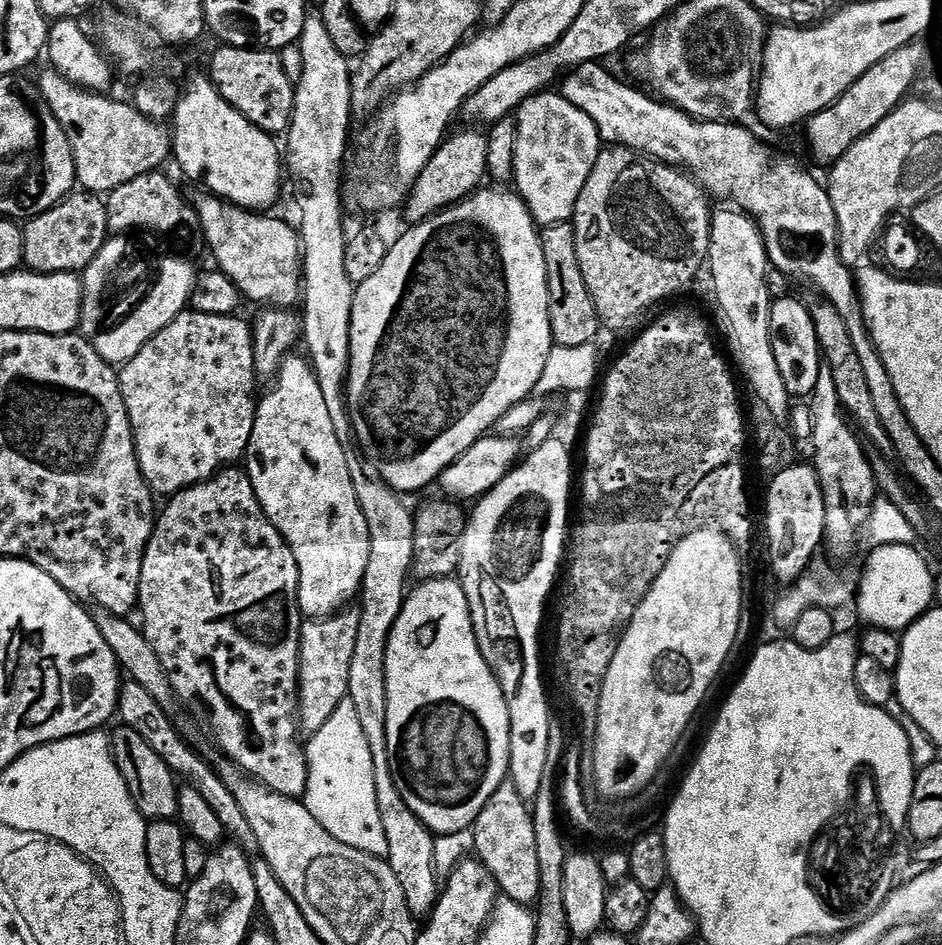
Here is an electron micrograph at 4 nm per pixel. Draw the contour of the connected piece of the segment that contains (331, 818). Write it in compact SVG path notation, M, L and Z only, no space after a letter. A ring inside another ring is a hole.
M343 700L330 714L330 722L322 726L322 730L311 733L306 744L308 757L308 781L302 802L322 822L322 830L326 834L334 834L338 842L346 842L346 846L354 846L354 850L362 850L380 859L385 859L389 852L386 832L382 827L382 818L378 811L378 794L374 794L374 758L370 758L370 746L366 743L366 734L362 734L362 725L358 722L358 714L354 710L354 702Z

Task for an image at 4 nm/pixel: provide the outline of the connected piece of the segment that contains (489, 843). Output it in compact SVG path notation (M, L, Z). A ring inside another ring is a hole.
M507 780L490 796L482 813L471 827L475 846L473 851L495 878L497 889L510 901L530 906L540 897L541 866L535 849L534 824L531 809L517 794L512 781Z

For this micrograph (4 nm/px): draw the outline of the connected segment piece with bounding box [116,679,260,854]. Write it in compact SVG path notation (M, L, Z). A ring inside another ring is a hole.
M125 679L121 683L120 700L116 703L116 716L120 720L119 723L125 728L134 730L139 737L143 738L149 744L150 750L154 750L154 754L158 754L158 758L162 758L162 762L166 762L166 766L172 771L173 776L177 778L185 776L188 779L185 781L191 788L198 790L198 794L202 798L206 798L210 810L214 810L214 814L218 814L218 822L222 822L225 833L239 847L249 854L259 853L258 838L254 838L254 830L250 830L250 822L246 822L246 814L242 814L242 806L238 806L238 798L234 798L234 794L226 786L223 775L219 771L216 773L184 741L183 736L176 729L175 722L168 717L168 711L169 709L158 703L143 686L138 686L138 682Z

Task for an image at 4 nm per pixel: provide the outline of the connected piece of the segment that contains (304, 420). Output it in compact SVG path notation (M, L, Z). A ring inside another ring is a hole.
M299 354L287 356L271 381L270 387L272 389L265 396L263 393L259 397L256 405L256 417L254 418L254 430L250 434L246 453L246 471L266 518L270 518L270 522L278 530L280 537L290 546L290 550L294 554L294 562L298 562L300 581L298 582L298 598L296 601L300 604L301 613L313 620L325 620L326 617L334 616L337 612L349 607L357 599L364 583L366 562L370 558L370 530L366 526L365 516L362 515L362 506L358 506L358 498L354 494L354 482L350 478L350 470L348 469L349 453L334 430L334 421L330 418L330 410L326 410L326 398L322 398L322 386L318 386L318 378L316 373L312 371L311 363L303 355L300 356Z

